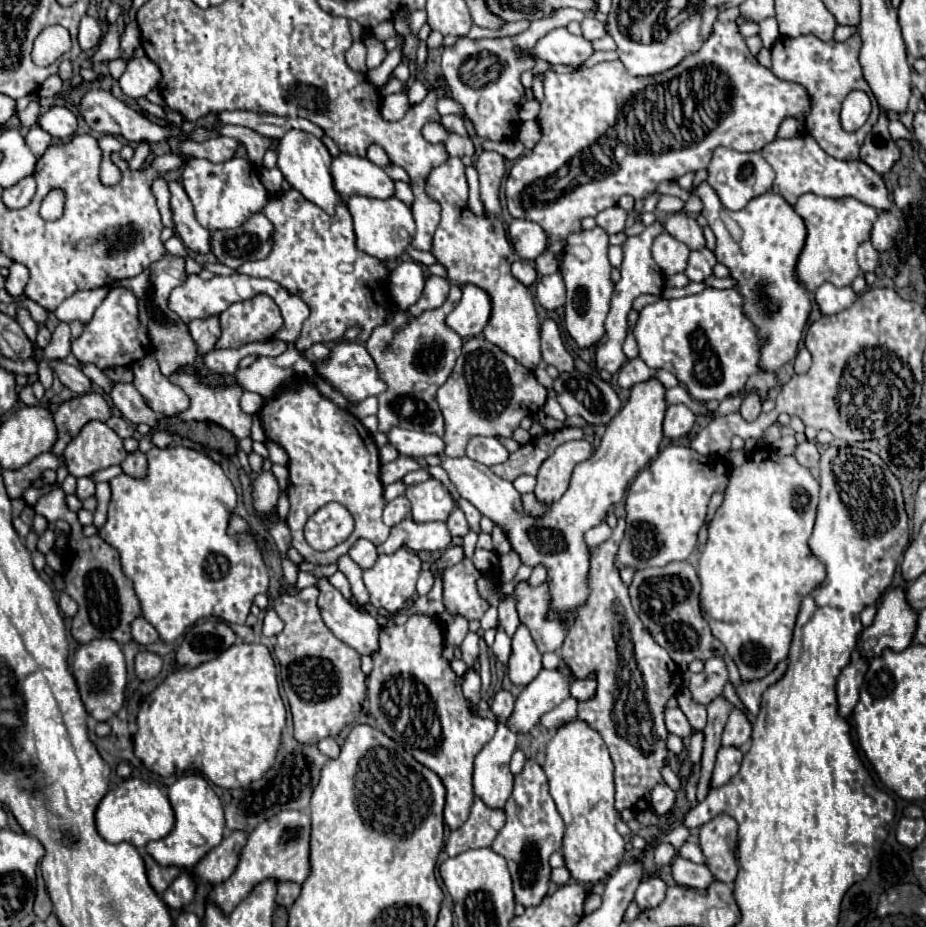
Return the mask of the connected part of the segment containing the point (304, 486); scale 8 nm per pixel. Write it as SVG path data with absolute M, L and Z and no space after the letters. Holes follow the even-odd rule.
M296 378L296 382L282 386L276 396L264 400L258 416L266 438L280 444L290 456L288 470L292 484L288 484L290 514L286 524L292 532L292 546L304 556L306 562L316 566L334 564L358 538L366 538L372 544L382 544L388 538L390 528L382 522L382 510L386 502L382 496L382 484L378 480L378 448L358 418L336 406L330 398L322 396L318 386L304 378ZM328 502L338 502L352 514L354 532L350 534L348 542L342 542L334 550L318 552L306 544L304 524Z

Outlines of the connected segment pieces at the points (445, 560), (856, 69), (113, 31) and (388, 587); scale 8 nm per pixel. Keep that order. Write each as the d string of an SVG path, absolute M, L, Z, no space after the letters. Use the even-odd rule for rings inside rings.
M450 546L450 548L446 548L446 550L442 552L442 556L436 560L434 566L446 570L448 566L454 566L454 564L458 564L458 562L462 562L462 560L464 560L464 548L462 548L462 546Z
M812 34L808 36L798 36L798 38L788 38L788 36L780 36L774 46L772 46L772 72L782 78L782 80L790 80L790 82L798 82L802 84L810 96L812 96L812 110L810 116L806 118L806 130L816 138L816 142L820 144L822 150L826 150L830 156L834 158L842 158L842 160L854 160L858 158L860 146L866 138L866 134L870 132L870 128L876 124L878 114L880 114L880 106L878 100L874 98L864 74L862 74L862 66L858 60L858 52L860 52L860 36L854 34L850 36L846 42L824 42ZM852 90L864 90L870 100L872 100L872 114L868 118L868 122L856 130L856 132L844 132L840 126L840 106L842 100L848 96L848 92Z
M108 24L108 32L106 32L102 44L90 56L90 62L112 61L112 58L120 58L120 56L120 32L118 32L118 26Z
M406 546L398 548L394 554L390 556L378 556L376 564L368 570L364 570L364 584L370 592L370 602L374 608L382 608L390 614L396 614L398 610L402 610L416 594L416 580L420 574L420 564L422 560L418 558L418 554Z

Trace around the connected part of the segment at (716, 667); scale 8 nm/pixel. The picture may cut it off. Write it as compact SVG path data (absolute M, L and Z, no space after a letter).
M722 658L706 660L704 670L698 674L692 674L688 670L684 672L684 686L692 692L692 700L702 706L708 706L714 698L722 694L726 680L728 680L728 670Z

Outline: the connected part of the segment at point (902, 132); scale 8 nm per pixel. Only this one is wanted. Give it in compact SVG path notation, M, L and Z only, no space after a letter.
M890 114L890 134L894 140L898 138L910 138L910 130L904 128L904 124L898 120L896 114Z

